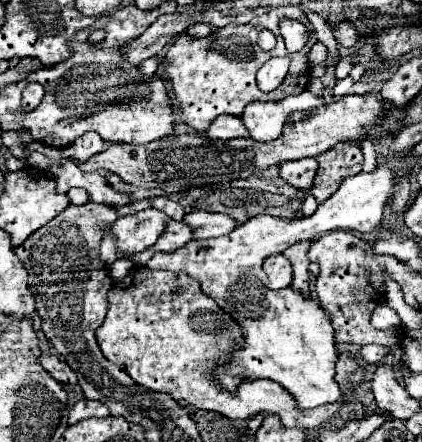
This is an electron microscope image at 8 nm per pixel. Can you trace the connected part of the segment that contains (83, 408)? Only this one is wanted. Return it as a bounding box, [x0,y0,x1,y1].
[67,399,109,425]

